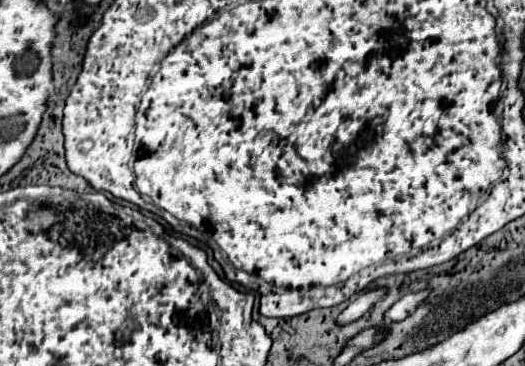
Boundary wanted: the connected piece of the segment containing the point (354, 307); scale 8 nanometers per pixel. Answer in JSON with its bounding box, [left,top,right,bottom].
[337,289,385,325]

